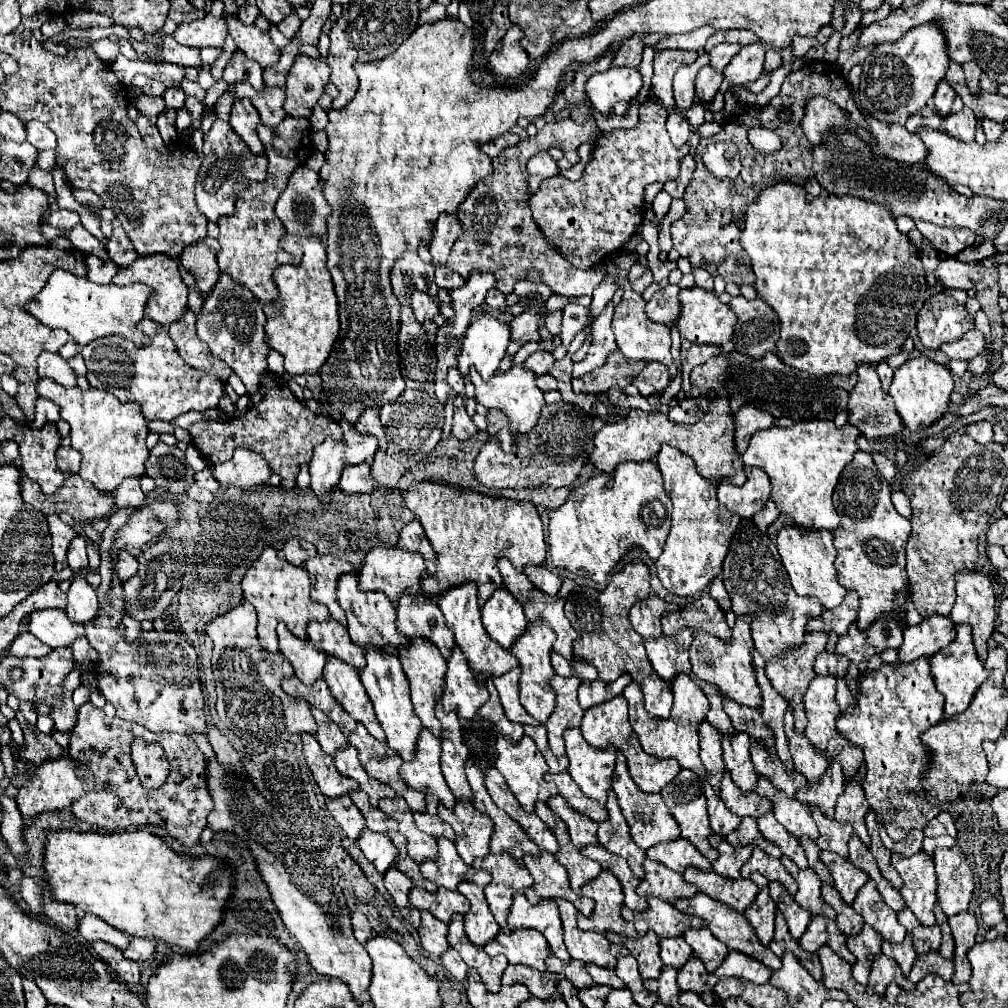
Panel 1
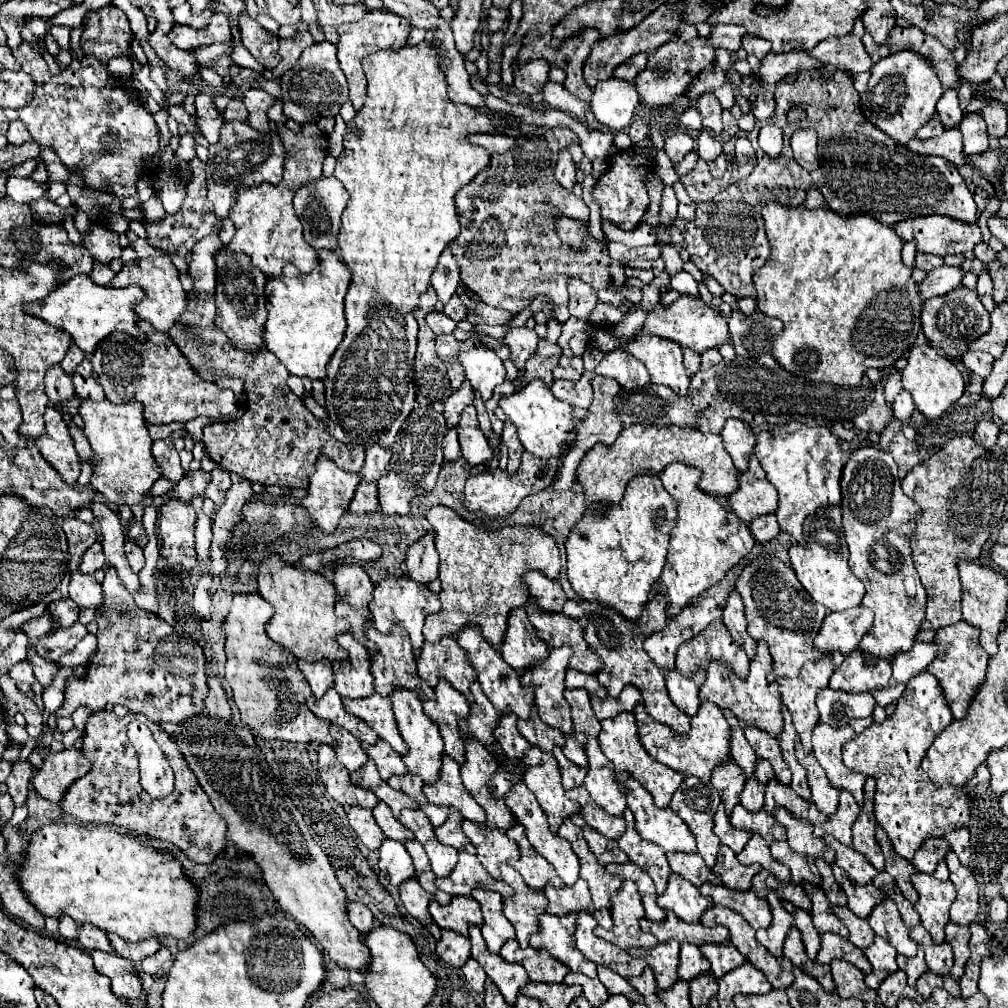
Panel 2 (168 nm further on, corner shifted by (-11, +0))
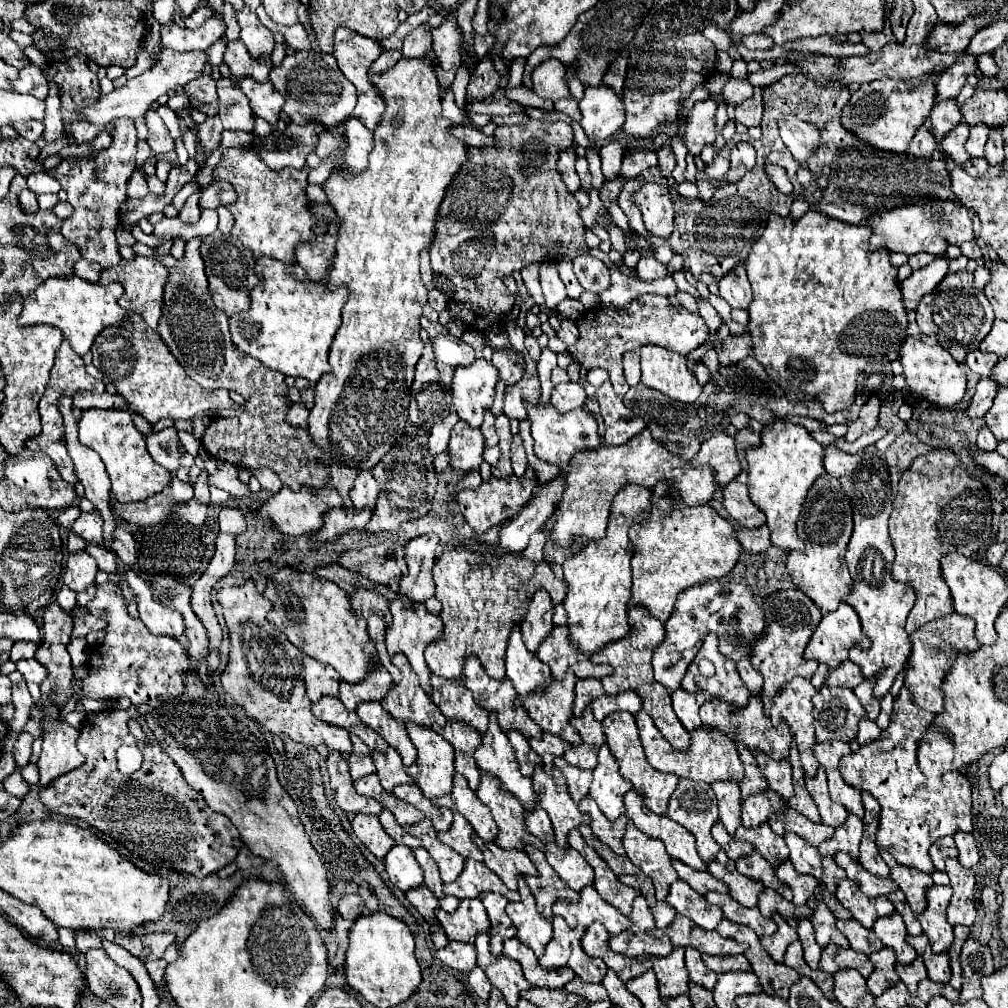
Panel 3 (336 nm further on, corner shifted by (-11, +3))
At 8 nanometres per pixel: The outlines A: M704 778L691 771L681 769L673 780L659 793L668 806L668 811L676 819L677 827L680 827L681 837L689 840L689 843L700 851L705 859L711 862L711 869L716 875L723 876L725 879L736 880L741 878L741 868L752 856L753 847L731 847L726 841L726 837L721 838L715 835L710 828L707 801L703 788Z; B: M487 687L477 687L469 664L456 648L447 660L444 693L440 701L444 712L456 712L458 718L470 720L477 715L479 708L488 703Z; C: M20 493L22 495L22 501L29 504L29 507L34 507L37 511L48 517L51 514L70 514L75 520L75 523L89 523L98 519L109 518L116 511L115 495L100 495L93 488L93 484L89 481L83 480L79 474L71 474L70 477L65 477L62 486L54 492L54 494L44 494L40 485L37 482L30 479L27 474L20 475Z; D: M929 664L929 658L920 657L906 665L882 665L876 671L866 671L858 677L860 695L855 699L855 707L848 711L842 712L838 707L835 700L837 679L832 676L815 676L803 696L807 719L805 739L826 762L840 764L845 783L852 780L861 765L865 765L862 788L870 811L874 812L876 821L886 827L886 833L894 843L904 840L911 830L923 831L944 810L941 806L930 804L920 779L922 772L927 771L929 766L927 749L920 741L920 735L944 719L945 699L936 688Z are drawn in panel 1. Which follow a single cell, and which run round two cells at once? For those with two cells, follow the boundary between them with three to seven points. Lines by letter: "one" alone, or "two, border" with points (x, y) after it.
A: two, border (713, 834), (708, 838), (709, 844), (716, 851), (716, 856), (711, 863)
B: one
C: one
D: two, border (842, 712), (835, 719), (835, 729), (862, 752), (863, 764)

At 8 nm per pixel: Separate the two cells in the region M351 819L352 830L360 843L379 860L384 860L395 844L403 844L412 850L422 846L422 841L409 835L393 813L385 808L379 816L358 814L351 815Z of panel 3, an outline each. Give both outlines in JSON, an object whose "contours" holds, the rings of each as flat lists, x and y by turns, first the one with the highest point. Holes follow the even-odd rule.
{"contours":[[[384,808,378,818,379,822,382,823,383,830,393,838,395,844,403,844,412,850,422,846,422,841,409,835,404,826,399,825,399,822,395,820,395,816,391,811]],[[358,814,351,815,351,819,352,830,358,839,360,839,360,843,363,843,377,859,384,860,387,853,394,847,395,842,383,830,378,816]]]}

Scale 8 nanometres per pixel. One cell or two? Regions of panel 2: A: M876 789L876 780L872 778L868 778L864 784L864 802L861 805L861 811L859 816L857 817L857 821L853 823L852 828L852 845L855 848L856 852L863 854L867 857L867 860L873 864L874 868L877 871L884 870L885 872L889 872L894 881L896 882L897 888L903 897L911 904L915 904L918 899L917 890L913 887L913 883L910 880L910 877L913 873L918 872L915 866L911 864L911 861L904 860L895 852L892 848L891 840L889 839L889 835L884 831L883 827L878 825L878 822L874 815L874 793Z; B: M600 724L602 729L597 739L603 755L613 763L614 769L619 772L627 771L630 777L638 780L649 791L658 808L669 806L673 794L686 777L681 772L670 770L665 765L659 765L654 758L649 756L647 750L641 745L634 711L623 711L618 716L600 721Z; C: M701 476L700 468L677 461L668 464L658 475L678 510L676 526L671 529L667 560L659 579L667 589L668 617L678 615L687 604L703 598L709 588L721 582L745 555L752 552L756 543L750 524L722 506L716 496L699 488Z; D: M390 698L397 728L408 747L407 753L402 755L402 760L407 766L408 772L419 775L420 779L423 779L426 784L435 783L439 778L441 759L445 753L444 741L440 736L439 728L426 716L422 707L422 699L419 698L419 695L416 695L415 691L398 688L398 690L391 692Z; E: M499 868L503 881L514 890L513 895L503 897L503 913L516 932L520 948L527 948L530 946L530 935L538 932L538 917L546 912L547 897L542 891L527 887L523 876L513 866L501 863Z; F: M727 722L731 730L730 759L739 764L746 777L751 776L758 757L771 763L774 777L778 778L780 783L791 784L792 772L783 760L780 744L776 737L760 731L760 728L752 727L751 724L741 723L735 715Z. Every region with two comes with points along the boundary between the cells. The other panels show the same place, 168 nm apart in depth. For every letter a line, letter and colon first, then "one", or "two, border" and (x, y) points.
A: two, border (878, 825), (875, 828), (874, 837), (884, 856), (884, 869)
B: one
C: one
D: one
E: one
F: two, border (744, 724), (743, 735), (757, 756)

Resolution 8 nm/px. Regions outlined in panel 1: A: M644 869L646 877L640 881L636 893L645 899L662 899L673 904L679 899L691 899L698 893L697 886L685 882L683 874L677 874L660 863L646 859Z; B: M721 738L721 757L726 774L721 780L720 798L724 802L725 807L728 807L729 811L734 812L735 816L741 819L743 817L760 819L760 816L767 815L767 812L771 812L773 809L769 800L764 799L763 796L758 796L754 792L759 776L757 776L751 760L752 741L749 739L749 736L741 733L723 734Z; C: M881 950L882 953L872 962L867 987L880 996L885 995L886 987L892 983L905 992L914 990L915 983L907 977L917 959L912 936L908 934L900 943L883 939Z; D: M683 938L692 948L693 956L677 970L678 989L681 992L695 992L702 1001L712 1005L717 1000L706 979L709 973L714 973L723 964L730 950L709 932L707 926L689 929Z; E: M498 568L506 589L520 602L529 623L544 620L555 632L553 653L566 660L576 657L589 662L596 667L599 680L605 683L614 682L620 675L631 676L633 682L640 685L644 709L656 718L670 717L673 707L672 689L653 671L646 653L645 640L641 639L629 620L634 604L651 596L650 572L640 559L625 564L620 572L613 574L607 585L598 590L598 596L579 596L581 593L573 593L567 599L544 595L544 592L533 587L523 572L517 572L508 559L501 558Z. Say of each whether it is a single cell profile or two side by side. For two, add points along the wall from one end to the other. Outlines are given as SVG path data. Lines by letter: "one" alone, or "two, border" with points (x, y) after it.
A: one
B: two, border (726, 773), (742, 791), (753, 791)
C: two, border (881, 953), (892, 959), (900, 972), (906, 977)
D: two, border (693, 955), (703, 964), (709, 972)
E: two, border (565, 599), (565, 617), (577, 633), (572, 644), (575, 656)

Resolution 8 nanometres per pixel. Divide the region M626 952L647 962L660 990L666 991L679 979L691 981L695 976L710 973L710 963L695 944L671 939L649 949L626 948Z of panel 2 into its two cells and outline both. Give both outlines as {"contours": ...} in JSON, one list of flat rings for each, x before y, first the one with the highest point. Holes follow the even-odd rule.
{"contours":[[[676,940,657,943,651,948,630,947,626,952,633,957,643,958,651,967,658,989,666,991,679,980,680,943]],[[683,942,680,943,677,972,680,979,691,981,695,976,710,973,710,963,700,952,699,946]]]}

